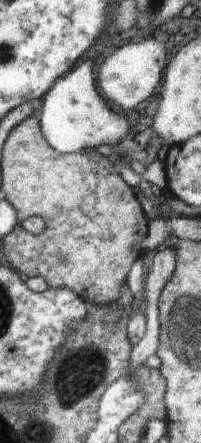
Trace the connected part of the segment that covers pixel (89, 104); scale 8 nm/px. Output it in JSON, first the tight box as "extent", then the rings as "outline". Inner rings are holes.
{"extent":[40,57,131,154],"outline":[[[96,57],[84,58],[74,70],[58,78],[44,96],[40,129],[47,144],[58,153],[71,154],[83,149],[96,149],[108,144],[113,146],[131,130],[127,118],[114,113],[100,97],[94,85],[93,65]]]}

